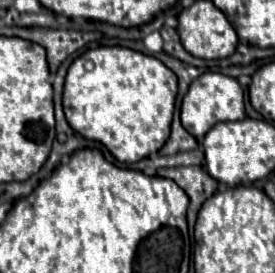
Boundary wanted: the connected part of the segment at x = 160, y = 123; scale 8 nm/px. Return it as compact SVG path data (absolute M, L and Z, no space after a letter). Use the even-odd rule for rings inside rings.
M95 47L85 51L71 63L65 77L63 109L69 125L85 139L103 143L111 151L111 155L121 163L135 163L159 151L167 141L175 109L175 95L177 95L177 77L157 57L143 55L127 47ZM87 61L93 63L91 71L85 69Z

